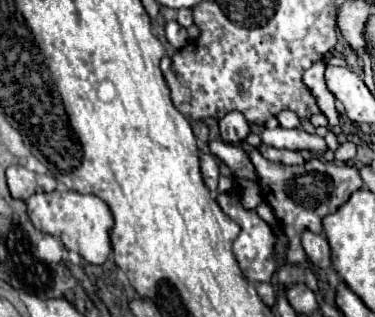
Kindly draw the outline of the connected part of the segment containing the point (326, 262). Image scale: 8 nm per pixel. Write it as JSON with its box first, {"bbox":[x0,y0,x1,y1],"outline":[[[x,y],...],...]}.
{"bbox":[302,231,330,267],"outline":[[[312,231],[302,233],[302,247],[316,267],[330,267],[330,245],[324,235],[314,235]]]}

